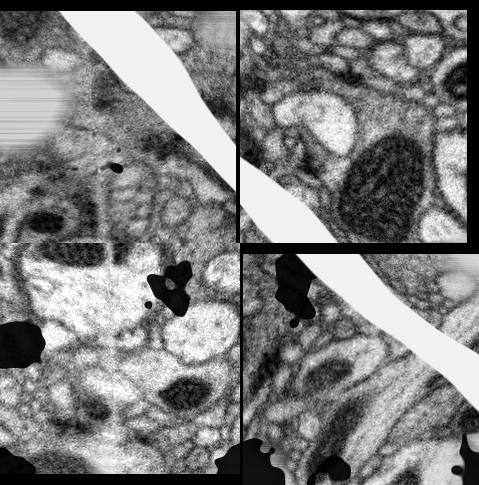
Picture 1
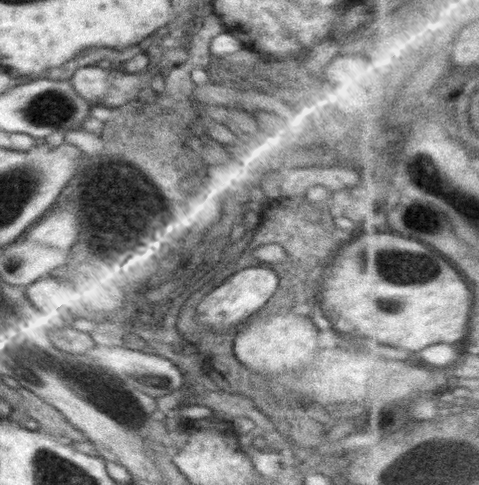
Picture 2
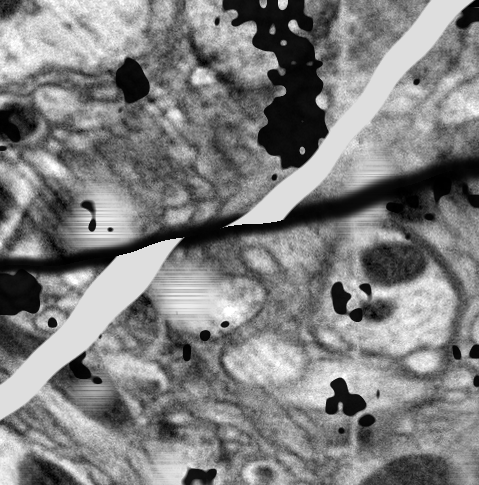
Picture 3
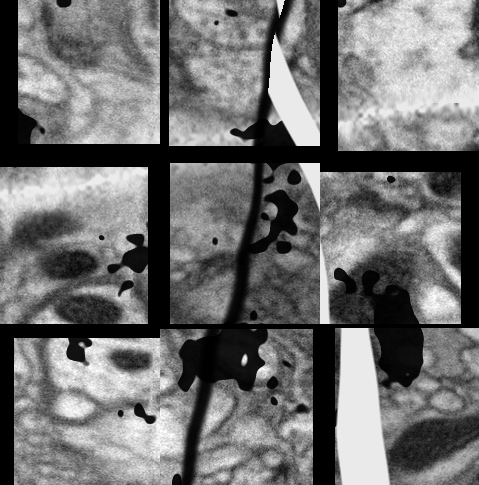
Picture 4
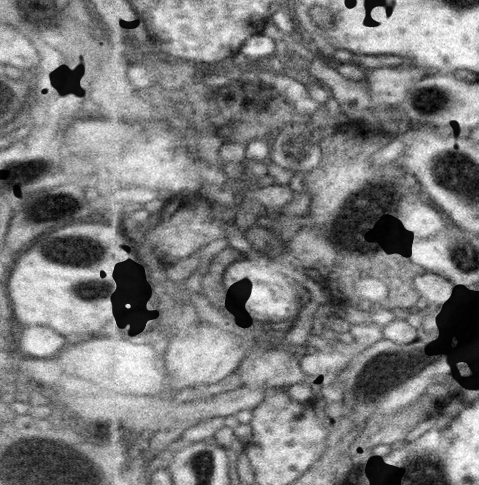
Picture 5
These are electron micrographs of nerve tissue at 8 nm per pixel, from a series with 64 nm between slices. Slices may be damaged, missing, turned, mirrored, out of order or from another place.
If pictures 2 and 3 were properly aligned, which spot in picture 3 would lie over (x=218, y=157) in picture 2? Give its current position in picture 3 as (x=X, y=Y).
(x=179, y=199)

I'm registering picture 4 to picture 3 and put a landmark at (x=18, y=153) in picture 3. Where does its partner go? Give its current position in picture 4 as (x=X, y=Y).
(x=448, y=214)

